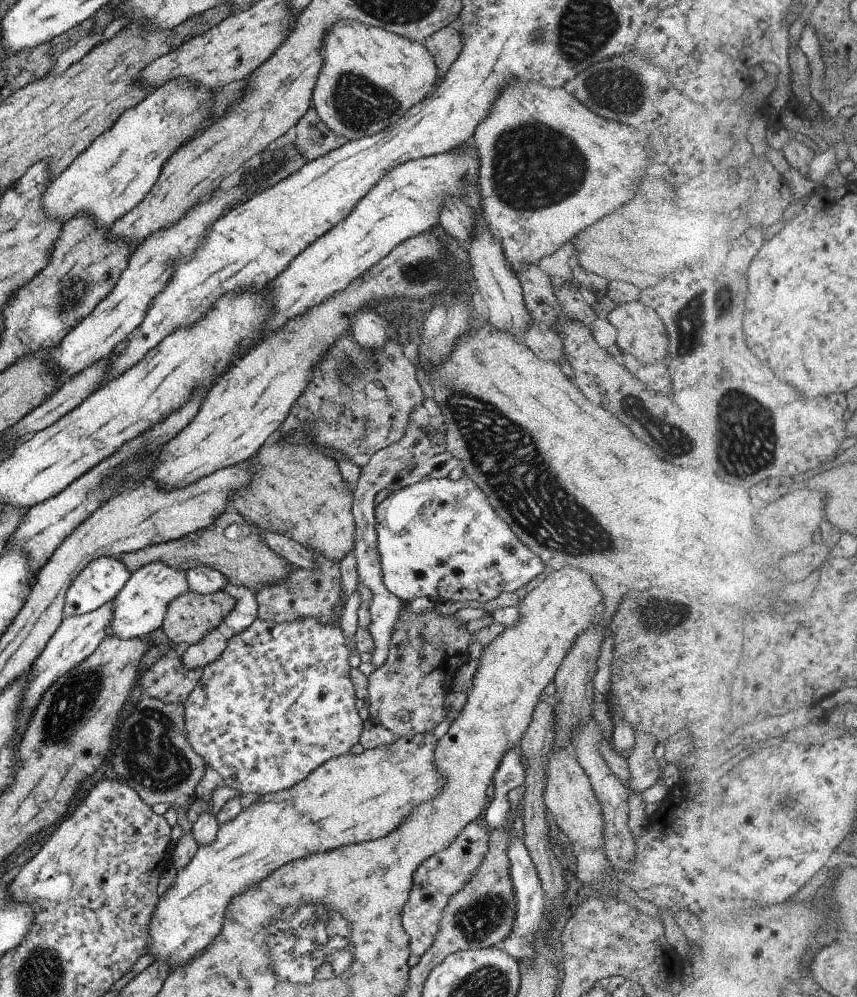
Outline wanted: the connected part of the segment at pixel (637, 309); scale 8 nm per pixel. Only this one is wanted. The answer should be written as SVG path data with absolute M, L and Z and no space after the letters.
M637 300L617 303L607 313L606 319L617 332L616 346L621 352L631 354L637 362L655 364L667 356L667 333L660 316L652 308L647 308Z

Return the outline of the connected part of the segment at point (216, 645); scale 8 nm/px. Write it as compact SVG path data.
M216 629L211 630L197 644L182 647L181 664L185 670L204 668L217 660L226 645L227 641L221 633Z

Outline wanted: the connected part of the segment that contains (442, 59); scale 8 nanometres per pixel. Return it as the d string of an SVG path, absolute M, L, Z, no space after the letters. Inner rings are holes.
M454 24L445 26L429 36L423 43L435 64L435 70L441 75L457 60L461 52L462 39Z

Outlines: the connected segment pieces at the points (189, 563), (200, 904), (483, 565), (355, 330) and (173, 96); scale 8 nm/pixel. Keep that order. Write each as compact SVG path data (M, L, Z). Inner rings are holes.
M237 512L222 513L205 529L191 532L186 536L162 543L147 546L131 553L125 553L116 558L130 573L137 571L151 562L161 562L169 568L187 571L199 566L213 568L228 582L235 586L245 586L256 592L266 585L277 585L285 581L294 570L285 558L275 555L262 540L259 529Z
M431 732L406 735L394 738L388 745L377 745L373 749L364 749L361 754L346 753L342 756L331 758L326 762L323 762L318 768L315 768L309 776L304 780L301 780L298 784L295 784L286 790L261 795L247 808L241 810L233 820L227 820L227 822L217 824L217 831L215 832L215 836L213 836L213 840L207 842L207 844L203 844L203 846L197 844L197 850L191 860L181 870L177 871L173 884L167 888L163 896L159 896L159 900L157 900L157 904L155 904L155 908L153 908L153 914L149 916L151 920L149 920L149 923L147 924L150 939L148 940L148 950L146 953L154 954L156 956L154 961L157 959L165 961L171 972L173 968L179 968L179 966L184 965L187 959L192 959L196 954L204 951L204 948L208 947L208 944L217 936L217 933L221 929L221 924L223 923L223 912L225 912L225 908L227 908L229 902L231 902L231 898L233 898L233 896L239 896L239 894L247 890L247 888L255 886L257 882L261 882L261 880L267 878L269 874L272 874L273 870L277 870L277 868L280 868L283 864L292 862L293 860L305 858L305 856L318 854L319 852L329 852L329 850L335 850L335 848L340 848L341 846L377 840L380 837L386 836L389 832L392 832L393 828L397 828L397 824L401 824L401 820L405 820L407 816L410 816L409 812L411 812L417 804L431 800L431 798L441 790L443 778L435 772L436 767L434 764L434 749L437 742L437 738L433 737Z
M465 474L457 480L448 480L447 477L424 479L391 492L373 508L373 518L382 584L405 604L423 596L440 604L448 600L485 604L502 592L515 593L545 569L538 556L510 532L509 526L487 503L485 494L478 491Z
M376 310L360 311L349 320L353 340L371 352L377 352L389 339L389 326Z
M169 79L167 83L150 90L143 100L124 110L117 120L104 130L69 166L49 182L41 197L42 211L61 222L77 213L85 213L96 227L109 228L115 219L133 208L149 192L157 180L163 163L186 141L198 134L207 124L210 99L217 89L194 87L189 79Z

